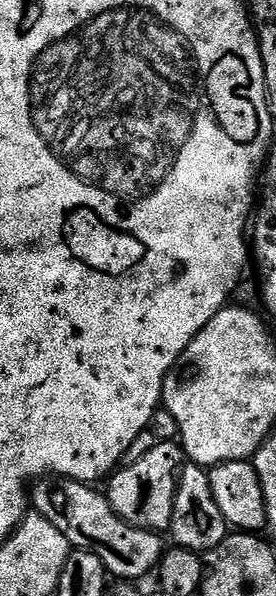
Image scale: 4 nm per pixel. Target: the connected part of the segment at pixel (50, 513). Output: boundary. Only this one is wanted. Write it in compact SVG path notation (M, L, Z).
M45 477L37 479L30 487L30 503L35 514L44 515L46 521L50 521L67 537L69 544L73 548L82 551L92 551L100 558L102 565L108 571L109 576L120 579L140 579L143 575L148 575L157 570L160 561L164 557L166 544L161 536L155 531L138 529L132 527L124 519L119 519L112 511L112 506L107 494L103 490L86 483L76 483L73 479L62 479L59 477Z

